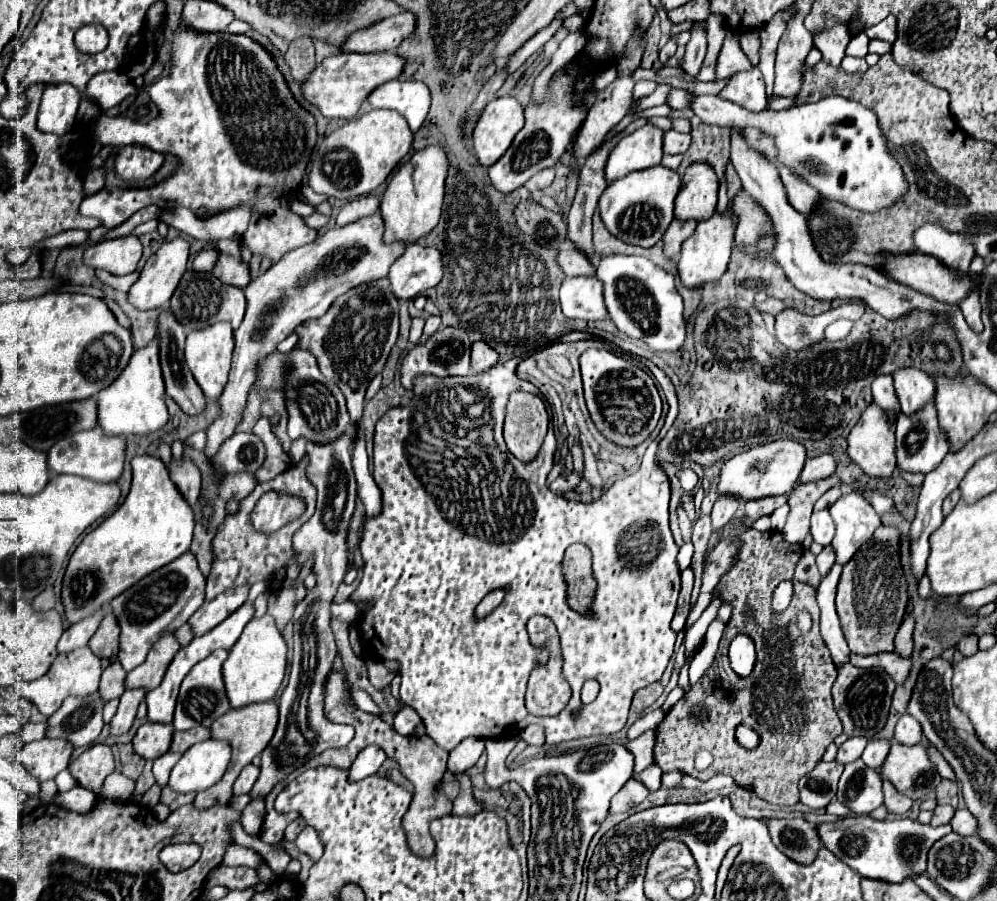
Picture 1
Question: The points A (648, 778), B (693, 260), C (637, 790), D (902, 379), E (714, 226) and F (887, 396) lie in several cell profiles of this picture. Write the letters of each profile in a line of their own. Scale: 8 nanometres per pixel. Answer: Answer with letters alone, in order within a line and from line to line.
A
B E
C
D
F

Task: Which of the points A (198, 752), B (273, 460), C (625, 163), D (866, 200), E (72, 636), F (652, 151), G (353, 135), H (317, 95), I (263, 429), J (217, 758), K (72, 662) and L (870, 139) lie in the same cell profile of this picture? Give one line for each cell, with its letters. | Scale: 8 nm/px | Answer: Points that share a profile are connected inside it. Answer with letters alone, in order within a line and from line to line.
A J
B I
C F
D L
E
G
H
K

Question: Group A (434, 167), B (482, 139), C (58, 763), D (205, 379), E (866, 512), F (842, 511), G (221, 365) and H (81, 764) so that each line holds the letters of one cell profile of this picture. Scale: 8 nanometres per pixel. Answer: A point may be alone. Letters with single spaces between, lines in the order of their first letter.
A
B
C
D G
E F
H

